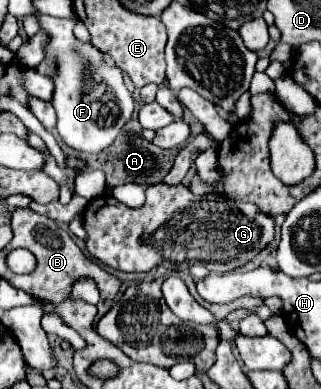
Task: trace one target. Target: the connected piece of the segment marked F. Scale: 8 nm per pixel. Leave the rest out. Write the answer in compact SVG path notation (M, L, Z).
M39 16L39 20L41 28L51 36L47 56L57 62L57 78L53 78L53 108L57 110L59 136L67 146L85 154L109 150L133 112L133 98L123 84L123 72L107 66L95 46L81 44L73 36L73 26L77 20L53 16Z

